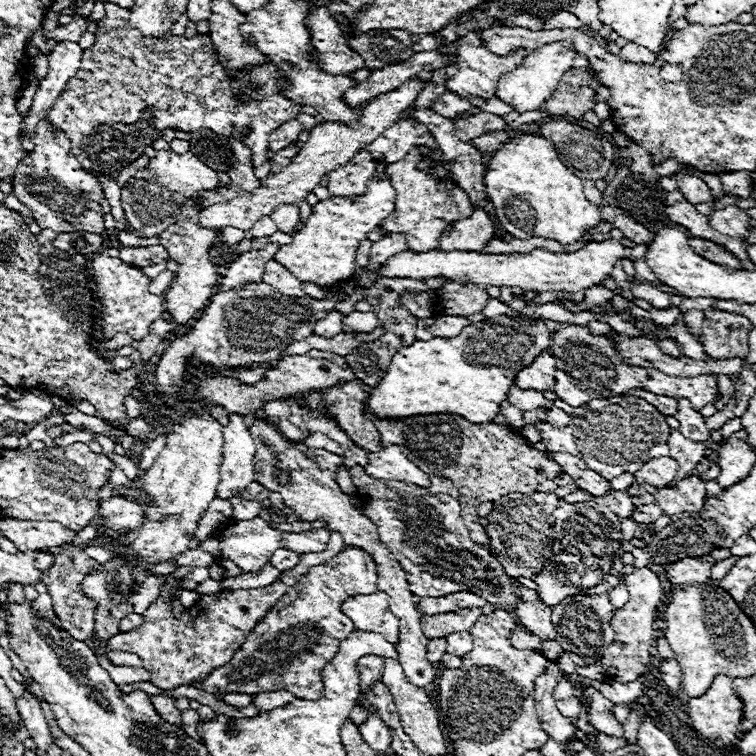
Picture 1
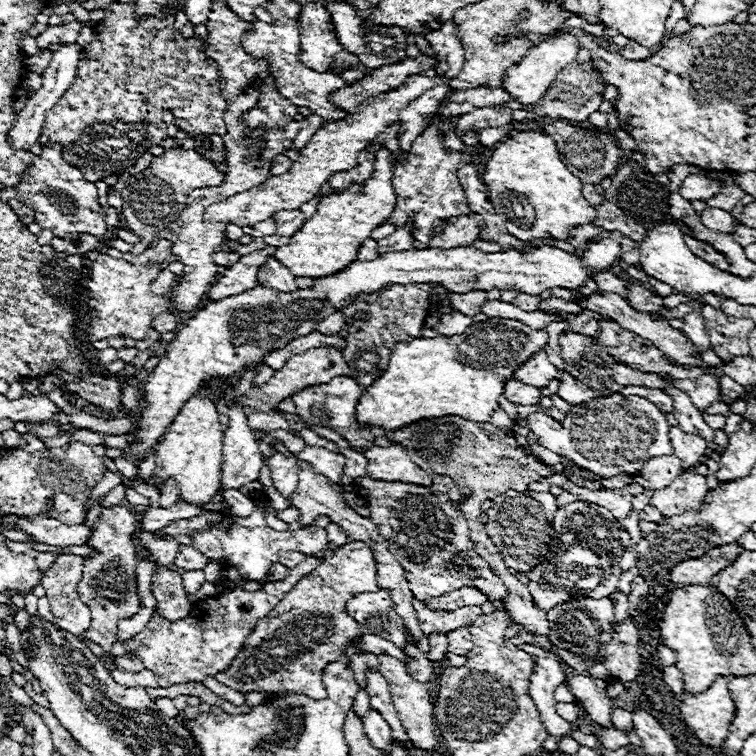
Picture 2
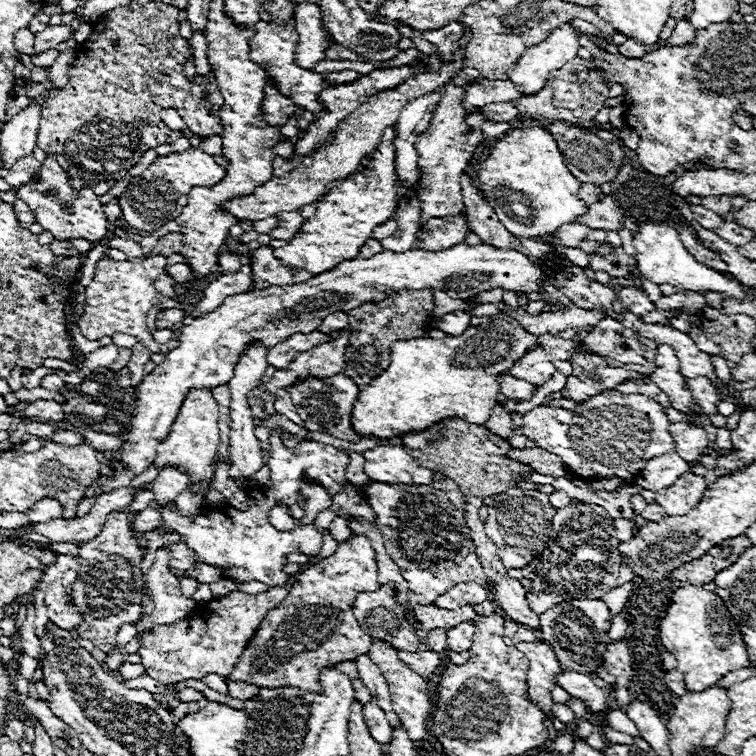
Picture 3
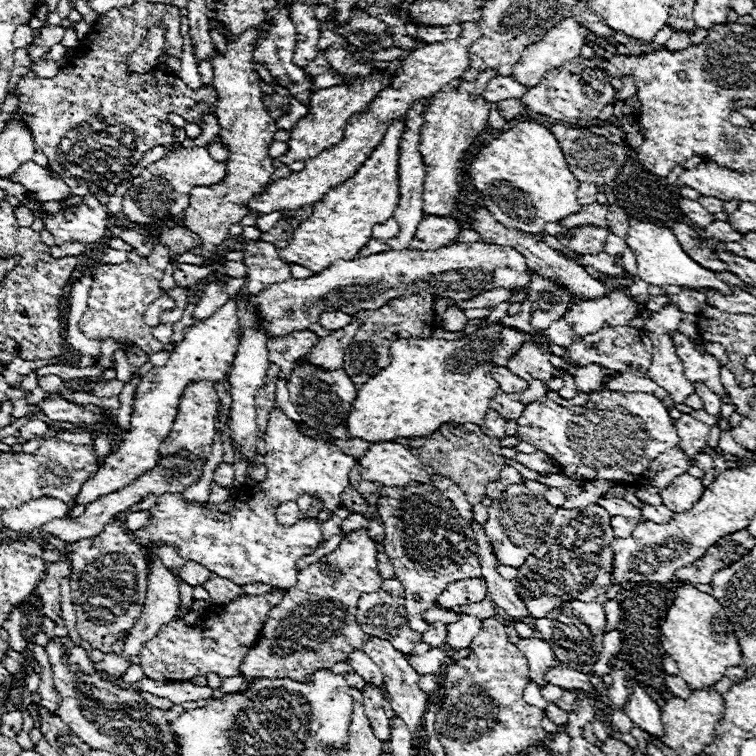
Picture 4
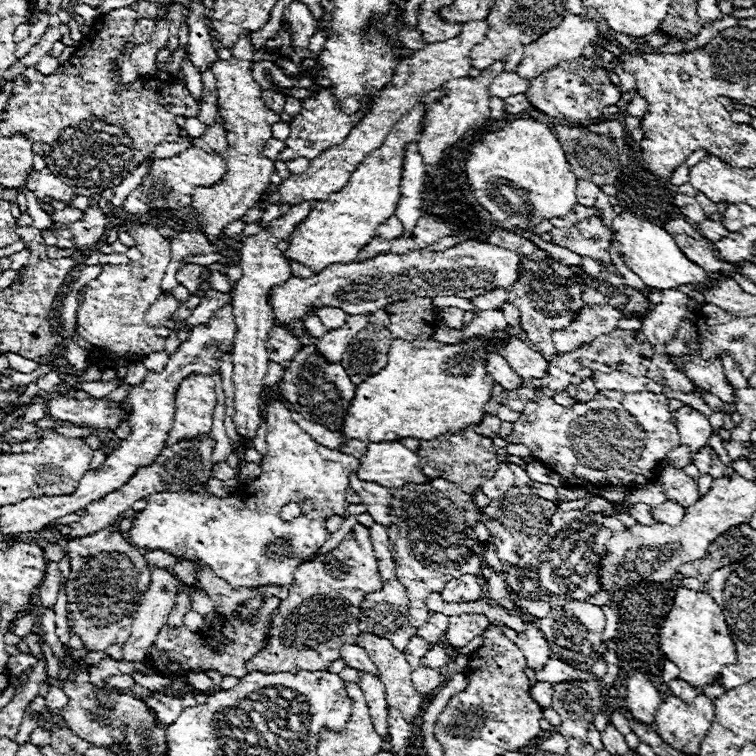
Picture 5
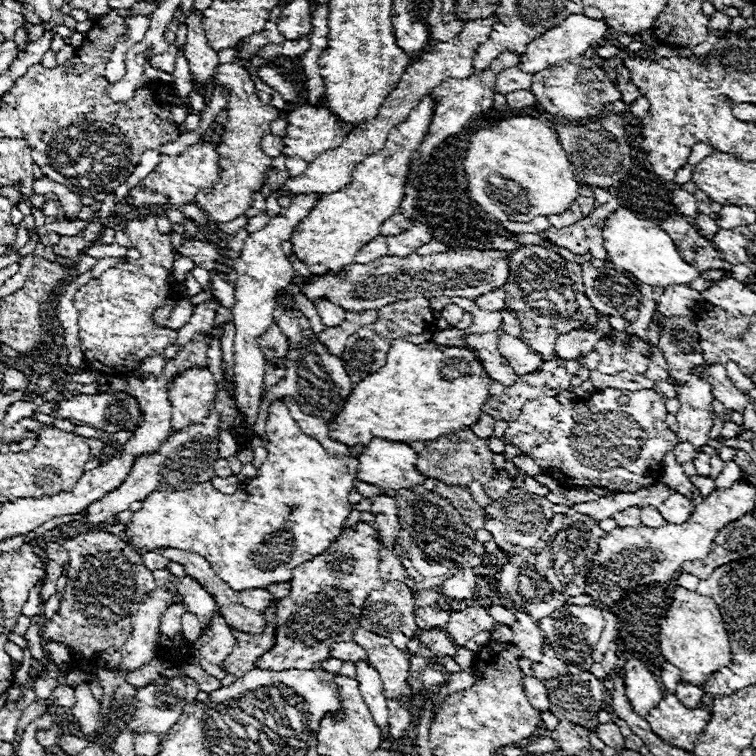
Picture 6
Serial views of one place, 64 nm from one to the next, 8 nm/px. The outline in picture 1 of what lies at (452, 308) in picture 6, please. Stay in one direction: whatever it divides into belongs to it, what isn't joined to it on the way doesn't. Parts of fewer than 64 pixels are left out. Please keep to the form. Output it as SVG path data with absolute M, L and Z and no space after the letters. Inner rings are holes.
M442 316L436 318L436 322L428 330L432 332L432 336L450 338L450 336L458 336L458 332L462 332L462 328L468 324L470 322L464 316Z

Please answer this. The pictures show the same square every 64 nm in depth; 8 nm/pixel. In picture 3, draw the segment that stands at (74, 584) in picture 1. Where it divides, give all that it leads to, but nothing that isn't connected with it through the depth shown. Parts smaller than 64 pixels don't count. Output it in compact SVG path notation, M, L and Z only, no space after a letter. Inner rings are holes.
M58 554L56 562L48 566L38 582L48 606L48 618L62 630L76 630L84 622L82 612L70 612L70 588L78 578L78 560L74 556Z

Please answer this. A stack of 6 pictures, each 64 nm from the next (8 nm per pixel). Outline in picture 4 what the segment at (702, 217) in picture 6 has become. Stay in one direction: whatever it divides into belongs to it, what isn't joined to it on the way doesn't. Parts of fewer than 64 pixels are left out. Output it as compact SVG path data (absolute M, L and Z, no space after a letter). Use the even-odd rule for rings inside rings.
M716 220L708 228L704 228L704 234L706 236L712 236L716 240L722 240L722 242L726 242L726 240L740 240L744 236L742 232L734 230L728 222L722 222L722 220Z

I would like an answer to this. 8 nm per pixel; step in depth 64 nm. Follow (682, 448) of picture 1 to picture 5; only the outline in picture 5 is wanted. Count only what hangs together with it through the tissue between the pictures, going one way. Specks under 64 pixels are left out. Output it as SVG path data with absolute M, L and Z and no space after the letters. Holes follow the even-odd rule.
M684 404L684 408L676 410L676 428L680 436L680 444L686 444L690 452L700 452L712 434L710 422L698 410Z

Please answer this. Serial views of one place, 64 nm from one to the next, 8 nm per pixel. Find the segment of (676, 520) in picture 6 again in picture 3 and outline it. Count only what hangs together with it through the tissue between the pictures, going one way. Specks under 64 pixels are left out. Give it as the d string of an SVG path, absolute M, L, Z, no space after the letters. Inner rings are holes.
M648 504L648 506L642 510L640 516L642 516L644 520L648 520L648 522L660 522L660 520L666 516L666 512L664 512L664 508L658 506L658 504Z

